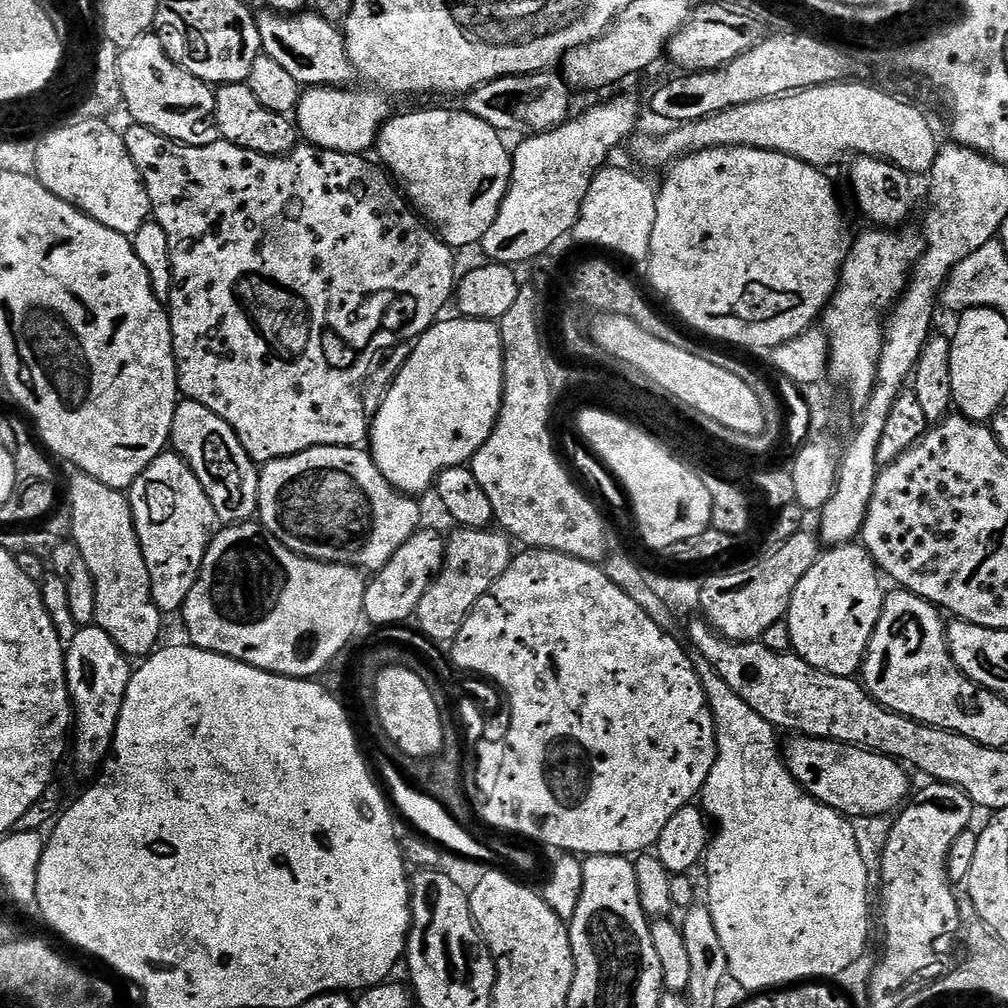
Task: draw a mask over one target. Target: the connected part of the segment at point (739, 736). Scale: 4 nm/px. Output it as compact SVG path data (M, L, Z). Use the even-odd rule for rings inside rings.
M697 659L695 661L695 666L696 673L702 682L704 693L708 699L708 708L710 711L712 711L712 721L716 727L716 761L710 770L710 774L706 778L706 782L704 783L704 791L702 793L702 801L704 800L704 804L702 803L703 811L707 813L707 815L710 817L711 823L714 825L714 835L711 837L706 853L706 865L708 864L708 898L706 898L706 905L709 908L710 914L713 915L714 929L716 929L718 932L718 939L722 944L722 948L726 954L726 962L728 963L727 975L731 977L732 980L733 978L736 979L737 982L745 988L745 993L748 994L759 994L765 990L776 990L781 986L795 986L801 982L820 982L825 978L828 978L824 976L840 976L844 971L847 970L848 967L851 966L852 963L855 962L856 959L859 958L860 955L863 954L864 947L866 947L868 944L868 879L870 879L870 873L866 868L866 864L862 860L861 851L858 850L858 839L855 837L853 821L849 819L849 817L843 816L838 810L834 810L825 804L819 804L819 802L815 800L813 796L810 795L808 791L806 791L805 788L803 788L791 774L789 774L788 767L786 767L784 764L781 741L776 741L776 736L778 736L777 729L773 728L772 724L765 718L762 718L757 711L752 710L750 706L748 706L746 702L744 702L742 698L739 697L738 694L736 694L734 690L732 690L730 686L728 686L726 682L722 680L722 678L714 671L714 669L712 669L710 662Z

